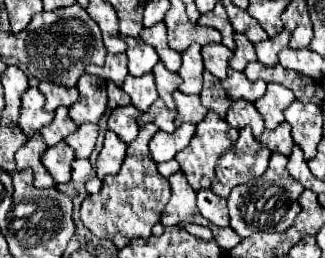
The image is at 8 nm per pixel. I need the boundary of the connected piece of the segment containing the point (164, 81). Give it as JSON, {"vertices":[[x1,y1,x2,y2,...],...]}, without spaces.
{"vertices":[[157,62,157,64,155,64,153,74,155,74,155,84,157,84,159,98,167,104,169,110,175,110,175,102,173,102,171,94,173,94,173,90,177,90,177,86,181,84,179,74,169,72,169,70,163,66,163,62]]}

